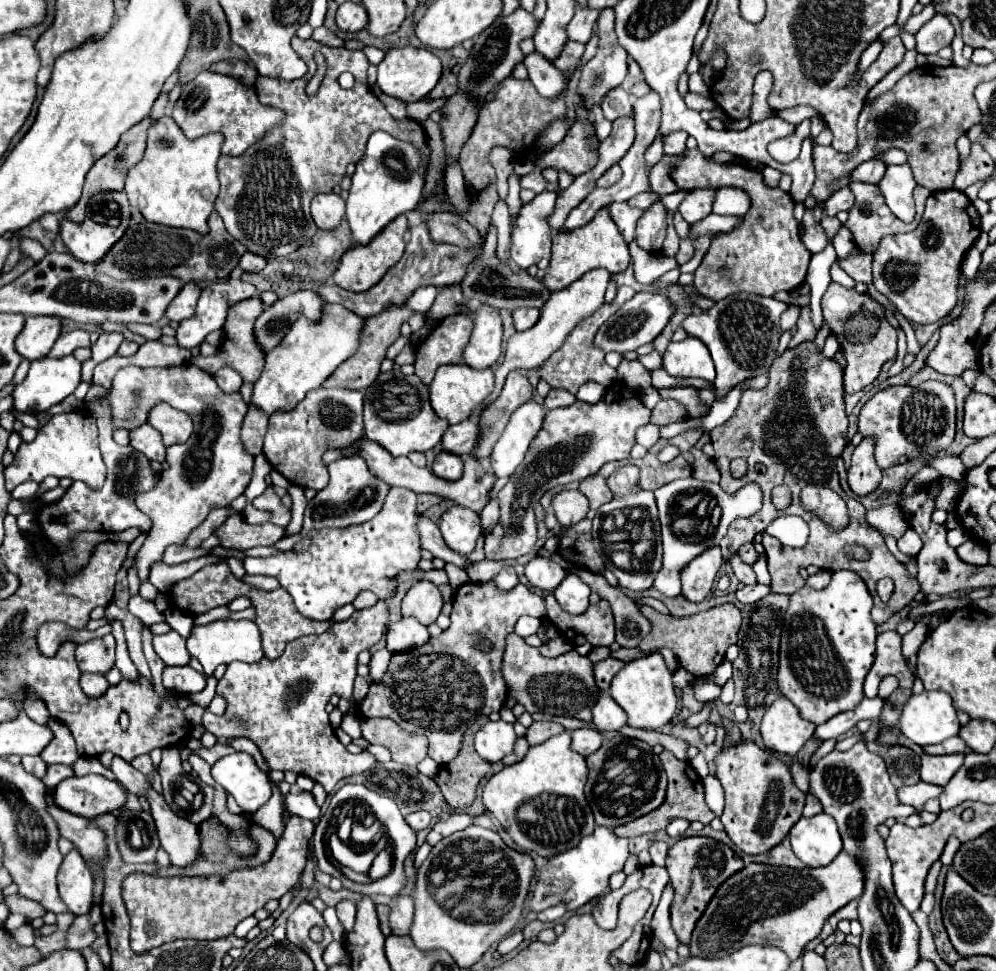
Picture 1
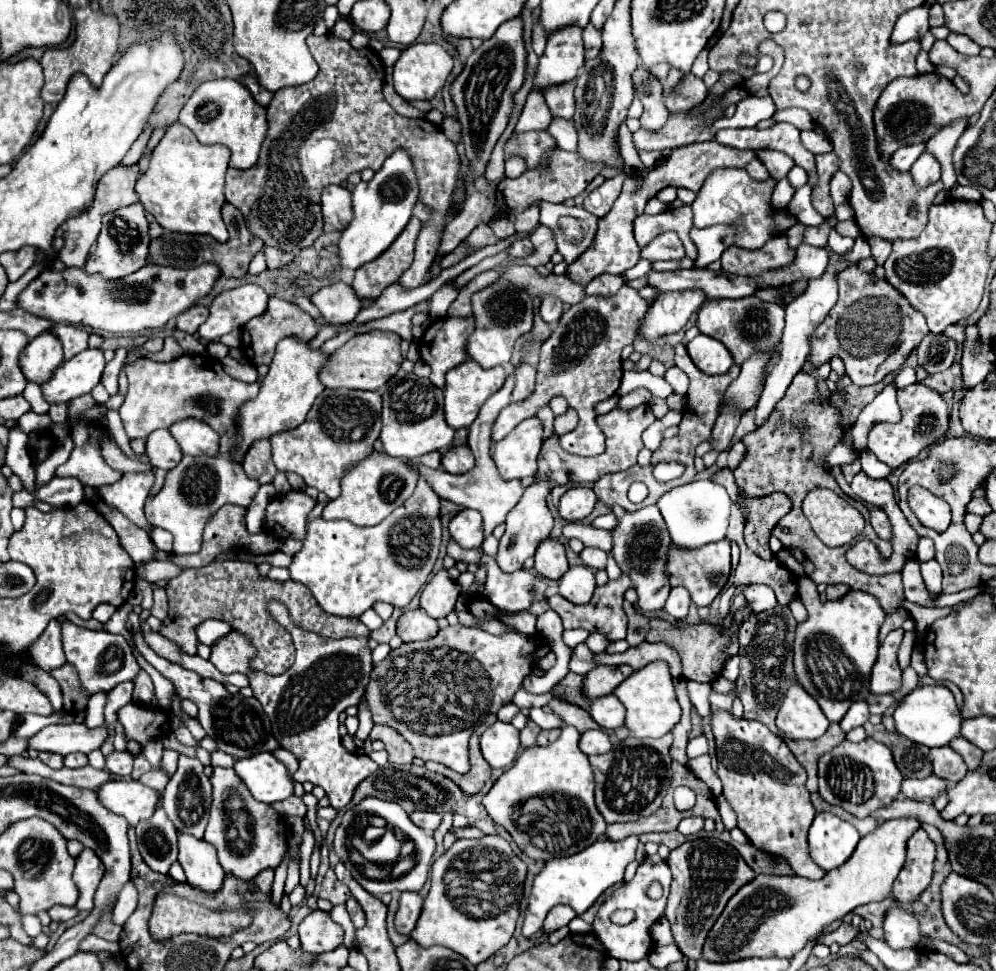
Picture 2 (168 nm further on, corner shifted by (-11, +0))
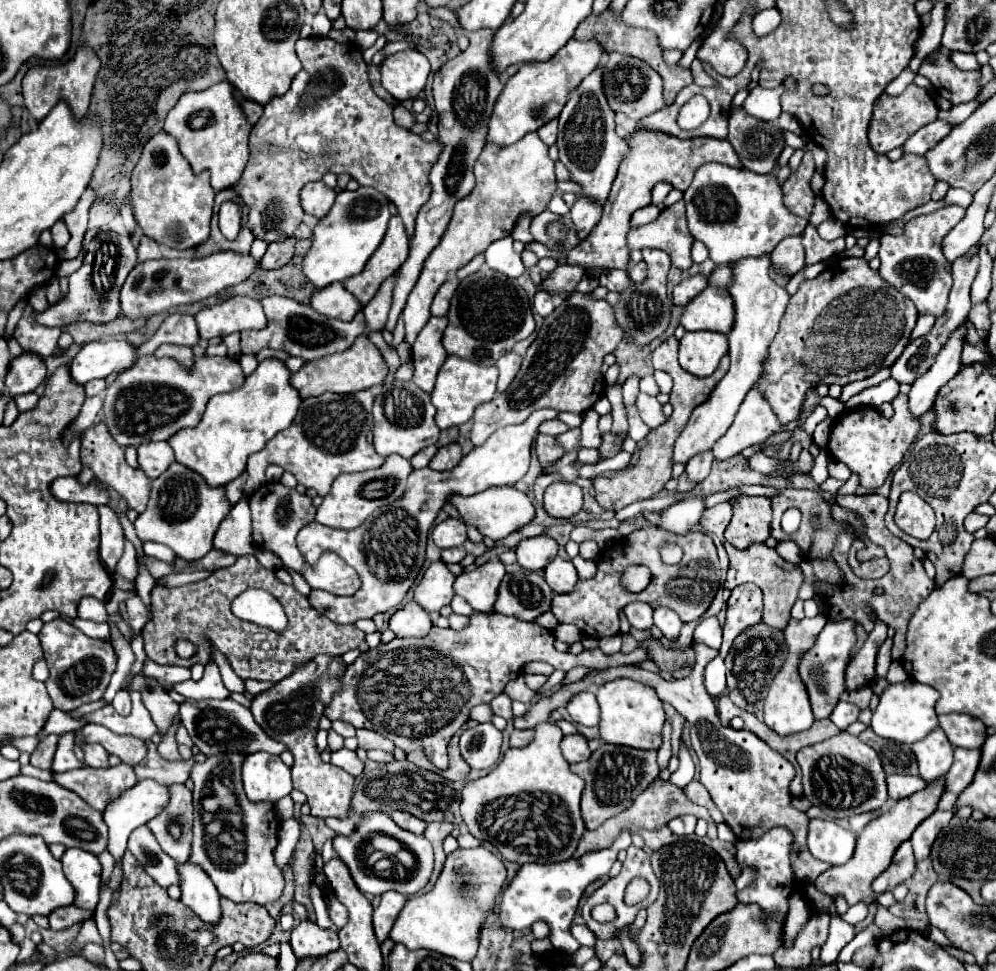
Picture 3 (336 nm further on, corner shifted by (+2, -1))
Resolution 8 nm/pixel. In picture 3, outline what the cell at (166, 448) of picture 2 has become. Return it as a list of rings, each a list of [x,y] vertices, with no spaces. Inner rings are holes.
[[[165,441],[143,443],[137,447],[137,453],[139,453],[139,467],[145,471],[149,479],[157,479],[175,461],[173,449]]]

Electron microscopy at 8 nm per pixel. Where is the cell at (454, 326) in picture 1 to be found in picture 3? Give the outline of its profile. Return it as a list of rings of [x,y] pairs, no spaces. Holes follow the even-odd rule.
[[[431,317],[427,325],[419,331],[417,341],[413,345],[413,365],[415,365],[413,383],[425,393],[433,391],[439,367],[447,359],[447,353],[441,343],[445,327],[447,317]]]

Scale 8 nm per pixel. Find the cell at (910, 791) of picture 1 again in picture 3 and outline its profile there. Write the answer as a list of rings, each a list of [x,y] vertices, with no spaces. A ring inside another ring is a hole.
[[[887,775],[889,799],[893,799],[893,801],[909,797],[909,795],[925,789],[925,785],[927,783],[921,777],[913,777],[913,775]]]

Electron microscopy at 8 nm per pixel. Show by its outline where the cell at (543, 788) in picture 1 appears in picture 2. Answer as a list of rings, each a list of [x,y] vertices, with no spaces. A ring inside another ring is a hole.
[[[564,726],[556,742],[544,748],[542,746],[524,748],[516,758],[514,766],[494,782],[494,786],[482,800],[490,818],[500,826],[504,826],[518,844],[518,848],[534,860],[554,860],[572,856],[584,850],[586,846],[594,844],[606,832],[608,824],[606,820],[602,820],[602,814],[594,804],[594,774],[588,756],[578,748],[578,740],[580,732],[572,726]]]

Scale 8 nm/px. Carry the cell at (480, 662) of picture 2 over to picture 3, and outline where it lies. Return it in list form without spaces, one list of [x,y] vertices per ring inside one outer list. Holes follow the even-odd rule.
[[[473,613],[469,617],[467,627],[461,631],[433,627],[429,631],[429,635],[425,635],[421,639],[395,637],[391,643],[381,643],[375,651],[369,649],[369,651],[361,653],[355,659],[355,663],[351,663],[347,667],[347,671],[341,679],[341,689],[337,691],[337,695],[333,695],[333,699],[325,707],[323,715],[329,721],[341,719],[341,721],[351,723],[357,729],[365,727],[365,729],[377,731],[383,737],[391,739],[405,753],[411,753],[413,749],[423,749],[435,767],[447,769],[447,743],[465,725],[465,721],[469,719],[469,711],[475,705],[489,703],[493,697],[503,693],[505,685],[511,679],[517,679],[527,663],[543,661],[555,669],[571,671],[573,667],[579,667],[579,665],[595,667],[595,669],[609,669],[609,667],[619,667],[619,665],[641,663],[647,659],[647,655],[641,647],[637,647],[629,655],[623,655],[623,653],[605,655],[601,649],[587,649],[579,655],[573,655],[573,653],[559,653],[553,647],[553,643],[555,643],[555,635],[549,629],[543,629],[537,623],[519,621],[515,617],[507,617],[501,613],[491,613],[491,615]]]

